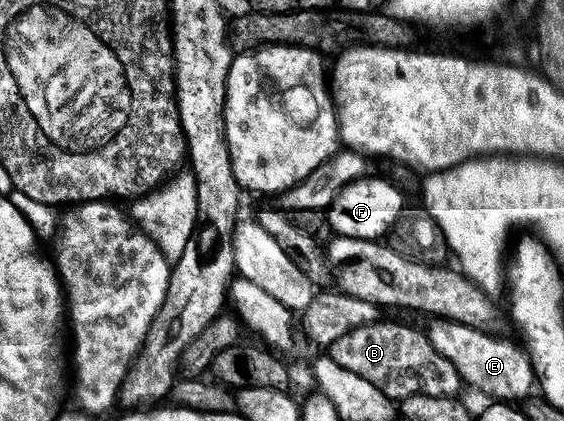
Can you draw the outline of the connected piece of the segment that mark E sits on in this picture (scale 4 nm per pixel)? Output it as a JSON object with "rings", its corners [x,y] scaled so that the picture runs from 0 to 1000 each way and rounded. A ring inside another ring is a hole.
{"rings":[[[771,758],[759,784],[759,800],[773,836],[812,874],[821,914],[849,922],[876,941],[883,955],[927,952],[950,922],[950,886],[940,848],[931,834],[918,834],[908,819],[881,808],[876,793],[846,789],[842,779],[824,779],[821,770],[801,770]]]}

